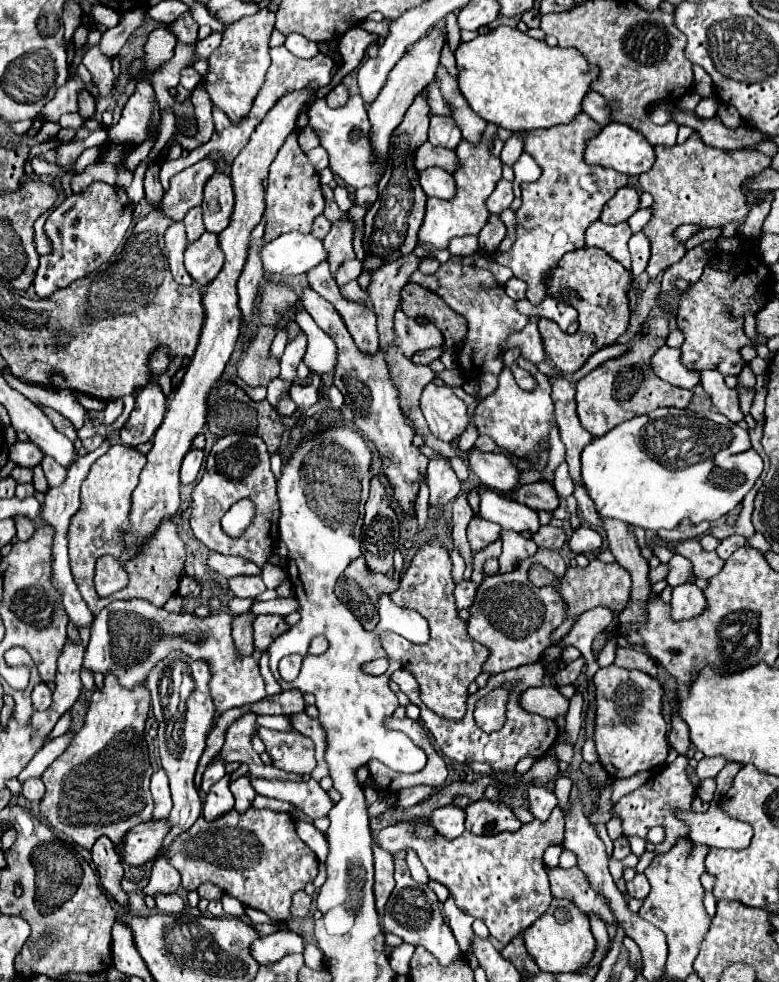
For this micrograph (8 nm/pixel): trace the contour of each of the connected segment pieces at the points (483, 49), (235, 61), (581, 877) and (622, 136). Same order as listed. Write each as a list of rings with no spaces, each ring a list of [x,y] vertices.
[[[497,26],[491,32],[477,36],[473,42],[461,44],[455,50],[459,68],[459,88],[469,106],[487,122],[511,132],[529,132],[537,128],[551,128],[557,124],[569,124],[579,112],[585,94],[591,90],[591,82],[599,70],[579,50],[547,46],[543,40],[529,38],[517,28]]]
[[[259,10],[253,16],[241,18],[231,26],[225,26],[221,46],[209,58],[209,74],[203,76],[203,84],[211,96],[213,106],[221,108],[233,122],[241,120],[245,112],[253,106],[253,96],[257,96],[265,72],[271,64],[269,60],[269,36],[275,28],[275,14],[271,10]]]
[[[573,866],[571,870],[553,868],[547,870],[547,874],[555,898],[569,898],[577,904],[577,908],[583,908],[585,914],[599,914],[605,924],[613,924],[613,916],[609,912],[609,906],[605,906],[605,898],[593,892],[585,874],[577,866]]]
[[[611,122],[601,130],[599,136],[589,140],[587,150],[585,150],[585,162],[593,164],[593,166],[613,168],[627,176],[639,176],[639,174],[651,170],[651,166],[655,162],[655,152],[653,152],[653,146],[645,140],[645,136],[641,132],[637,132],[625,124],[619,124],[619,122]]]

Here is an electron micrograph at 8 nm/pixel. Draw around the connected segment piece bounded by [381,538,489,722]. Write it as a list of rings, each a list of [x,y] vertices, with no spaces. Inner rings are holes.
[[[425,540],[413,560],[409,562],[409,568],[401,574],[399,588],[389,594],[389,598],[401,606],[417,610],[425,620],[429,620],[431,638],[427,644],[411,644],[409,640],[401,638],[393,632],[381,634],[383,650],[393,660],[407,660],[403,664],[405,670],[409,670],[415,680],[421,686],[421,700],[431,708],[437,716],[445,720],[461,720],[465,716],[465,702],[467,702],[467,686],[481,674],[483,664],[489,656],[489,650],[469,638],[467,624],[459,618],[457,606],[455,606],[455,582],[451,576],[451,558],[447,548],[437,540]]]

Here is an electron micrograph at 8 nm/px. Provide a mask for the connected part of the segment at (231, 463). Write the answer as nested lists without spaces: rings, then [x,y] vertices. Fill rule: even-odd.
[[[229,434],[229,436],[223,436],[219,438],[209,456],[207,456],[207,462],[205,462],[205,474],[203,478],[199,480],[199,484],[193,488],[193,502],[191,502],[191,516],[189,516],[189,522],[191,522],[191,530],[193,534],[213,552],[219,552],[219,554],[229,554],[229,556],[243,556],[255,564],[259,564],[261,568],[267,564],[267,558],[269,554],[275,550],[277,542],[279,542],[279,532],[277,532],[277,526],[279,526],[279,502],[277,502],[277,484],[275,484],[275,476],[269,468],[269,452],[267,452],[267,446],[265,442],[259,438],[259,436],[251,436],[251,434]],[[239,500],[251,500],[255,504],[255,516],[253,516],[253,522],[249,524],[249,528],[237,536],[237,538],[231,538],[227,536],[223,530],[221,530],[221,518],[223,514]]]

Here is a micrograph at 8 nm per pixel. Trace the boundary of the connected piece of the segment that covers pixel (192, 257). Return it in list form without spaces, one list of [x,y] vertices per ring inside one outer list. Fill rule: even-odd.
[[[205,232],[197,242],[189,244],[185,252],[185,268],[201,286],[207,286],[221,272],[223,262],[225,256],[219,248],[219,238],[211,232]]]

